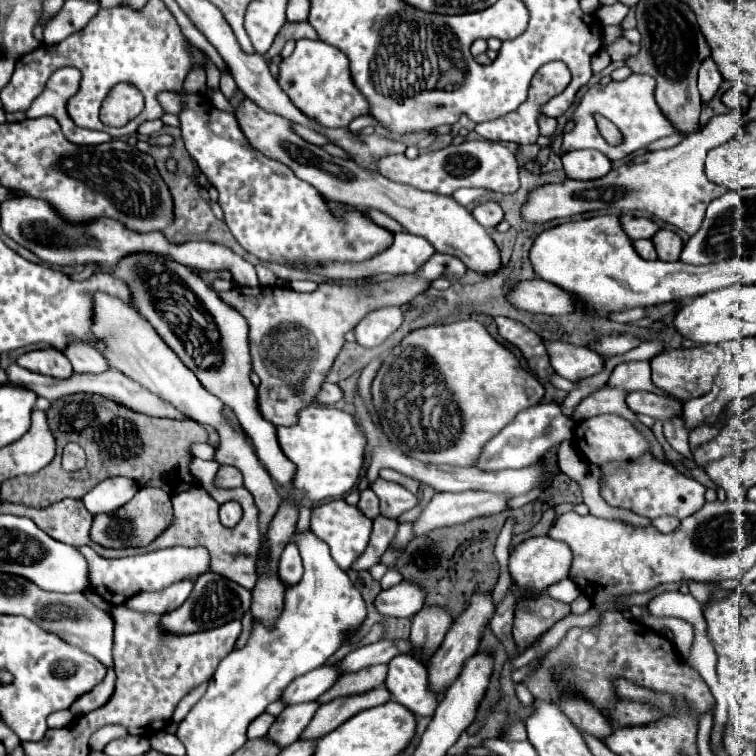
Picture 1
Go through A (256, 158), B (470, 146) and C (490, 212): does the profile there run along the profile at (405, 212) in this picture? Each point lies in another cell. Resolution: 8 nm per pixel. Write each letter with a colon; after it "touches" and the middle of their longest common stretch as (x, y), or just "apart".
A: touches (280, 161)
B: touches (412, 187)
C: touches (479, 223)

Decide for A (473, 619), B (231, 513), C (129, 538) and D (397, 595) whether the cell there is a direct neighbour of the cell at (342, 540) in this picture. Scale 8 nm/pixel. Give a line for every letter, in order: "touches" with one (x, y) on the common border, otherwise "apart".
A: apart
B: apart
C: apart
D: apart

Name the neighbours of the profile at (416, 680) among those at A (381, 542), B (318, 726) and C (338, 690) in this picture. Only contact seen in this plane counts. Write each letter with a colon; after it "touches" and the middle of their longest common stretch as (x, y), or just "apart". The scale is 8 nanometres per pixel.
A: apart
B: touches (388, 690)
C: touches (386, 674)

